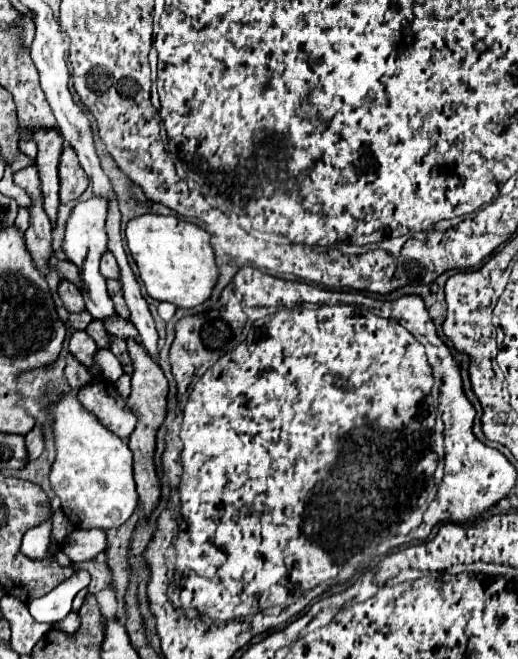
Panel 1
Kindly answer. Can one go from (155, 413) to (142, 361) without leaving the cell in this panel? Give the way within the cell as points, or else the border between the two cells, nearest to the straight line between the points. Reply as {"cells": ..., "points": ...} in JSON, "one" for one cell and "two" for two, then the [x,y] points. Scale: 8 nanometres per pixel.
{"cells":"one","points":[[152,374]]}

